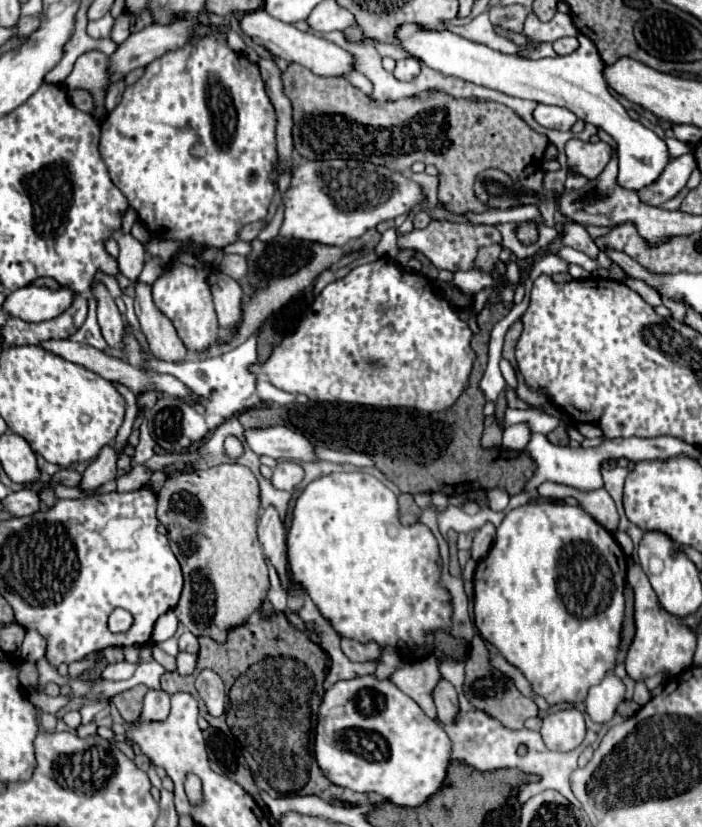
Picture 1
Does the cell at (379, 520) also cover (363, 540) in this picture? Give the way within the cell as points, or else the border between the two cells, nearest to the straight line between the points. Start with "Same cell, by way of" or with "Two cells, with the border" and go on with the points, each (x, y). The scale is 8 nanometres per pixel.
Same cell, by way of (373, 531)

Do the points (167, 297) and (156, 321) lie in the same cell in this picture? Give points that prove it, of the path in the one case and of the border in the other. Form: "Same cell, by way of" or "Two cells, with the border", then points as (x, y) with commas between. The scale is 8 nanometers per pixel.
Two cells, with the border (152, 284), (153, 299), (157, 307), (173, 322), (177, 335), (181, 338), (190, 354)

